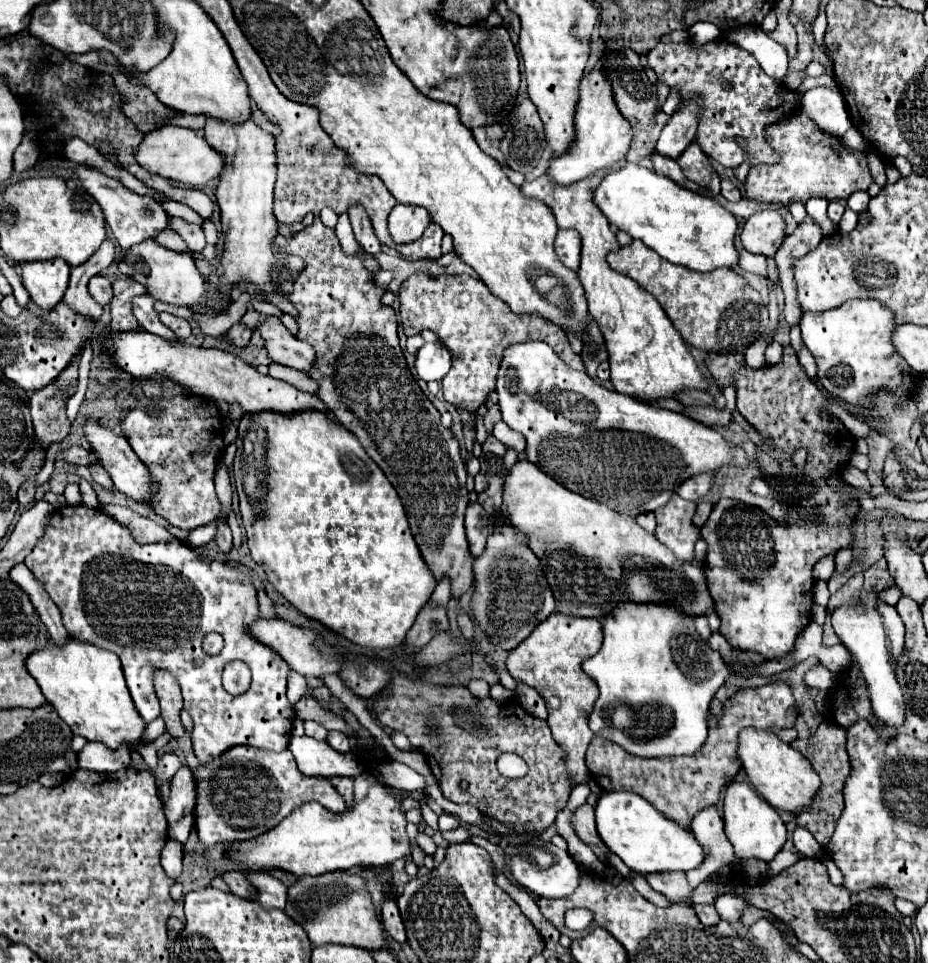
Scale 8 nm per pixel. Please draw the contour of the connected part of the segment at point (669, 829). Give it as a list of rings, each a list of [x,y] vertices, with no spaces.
[[[606,791],[596,803],[596,827],[600,839],[618,855],[634,873],[648,875],[658,871],[690,871],[704,861],[704,851],[692,831],[666,819],[646,799],[628,791]]]

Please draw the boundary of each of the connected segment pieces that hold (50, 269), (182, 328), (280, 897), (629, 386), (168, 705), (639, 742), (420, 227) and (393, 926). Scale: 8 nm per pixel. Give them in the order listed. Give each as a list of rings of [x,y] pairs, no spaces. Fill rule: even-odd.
[[[64,259],[32,261],[22,265],[22,283],[30,299],[44,311],[54,309],[66,291],[70,279],[70,265]]]
[[[160,313],[160,321],[162,321],[168,329],[172,329],[178,339],[186,339],[186,337],[190,335],[190,325],[188,325],[186,319],[180,319],[180,317],[170,315],[170,313]]]
[[[246,873],[250,883],[258,889],[258,903],[266,909],[284,909],[286,887],[270,873]]]
[[[622,163],[612,165],[610,169],[602,169],[602,173],[594,173],[590,181],[578,181],[578,185],[554,185],[550,177],[542,175],[530,183],[524,183],[520,189],[522,193],[526,193],[526,197],[536,197],[552,209],[558,229],[574,229],[580,235],[582,261],[576,273],[588,299],[588,311],[596,319],[606,339],[612,371],[610,381],[616,387],[616,391],[642,401],[674,397],[674,393],[682,389],[704,391],[710,385],[710,381],[702,377],[702,373],[698,371],[698,365],[688,353],[684,339],[674,329],[660,303],[636,281],[622,273],[616,273],[606,263],[606,255],[610,251],[620,249],[620,245],[616,241],[616,235],[610,231],[606,215],[600,213],[598,205],[594,205],[594,189],[600,185],[606,173],[612,173],[620,167]]]
[[[156,671],[154,673],[154,687],[156,695],[160,699],[162,717],[166,721],[168,733],[172,737],[182,737],[184,727],[180,723],[180,711],[182,711],[182,693],[178,681],[168,671]]]
[[[618,605],[610,617],[602,619],[602,625],[604,641],[600,651],[582,663],[584,673],[590,675],[600,687],[600,697],[590,717],[592,733],[620,745],[638,757],[672,757],[696,753],[706,741],[706,713],[710,709],[710,701],[718,687],[732,675],[720,653],[708,647],[708,643],[698,635],[694,619],[686,617],[682,609],[666,609],[664,605]],[[610,705],[624,705],[628,709],[622,715],[622,721],[610,717]]]
[[[396,205],[388,217],[390,237],[396,245],[404,245],[420,239],[428,225],[430,225],[430,215],[422,207]]]
[[[386,901],[386,915],[382,915],[382,923],[384,923],[384,929],[388,931],[388,935],[392,939],[396,939],[398,943],[404,943],[406,941],[404,923],[402,923],[402,917],[398,913],[396,901]]]

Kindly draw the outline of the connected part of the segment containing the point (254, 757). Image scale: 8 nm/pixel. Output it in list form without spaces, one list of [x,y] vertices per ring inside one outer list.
[[[232,747],[224,755],[196,773],[196,829],[202,845],[246,841],[274,829],[298,805],[318,801],[334,813],[342,813],[346,803],[328,779],[306,777],[298,771],[292,753],[260,751],[256,747]]]

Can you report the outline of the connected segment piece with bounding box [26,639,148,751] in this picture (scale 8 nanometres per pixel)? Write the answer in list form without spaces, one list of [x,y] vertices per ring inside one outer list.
[[[68,639],[64,647],[56,647],[50,641],[26,659],[26,667],[40,685],[46,701],[70,725],[74,735],[104,743],[110,749],[126,745],[130,751],[138,751],[140,745],[148,745],[144,737],[146,723],[138,717],[134,701],[130,701],[118,655],[76,639]]]

